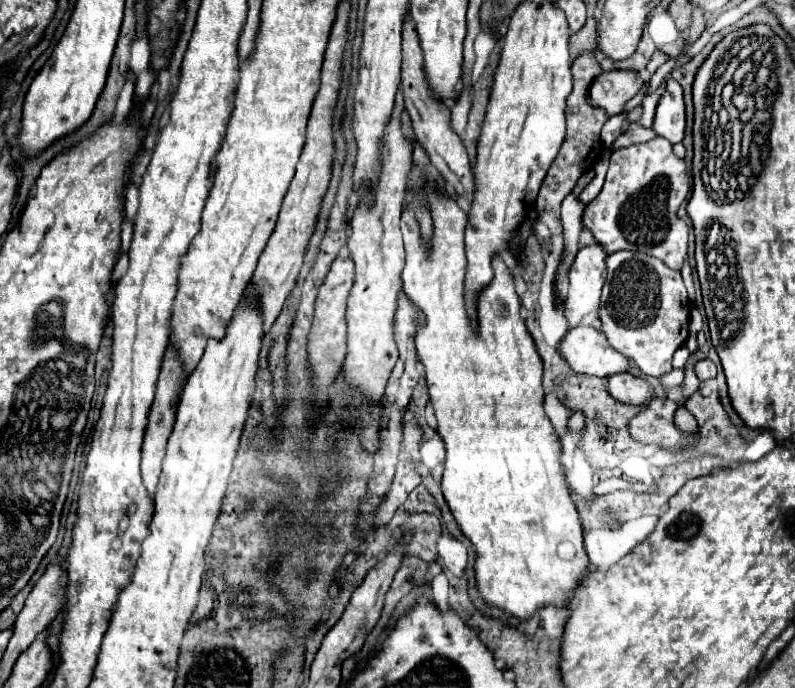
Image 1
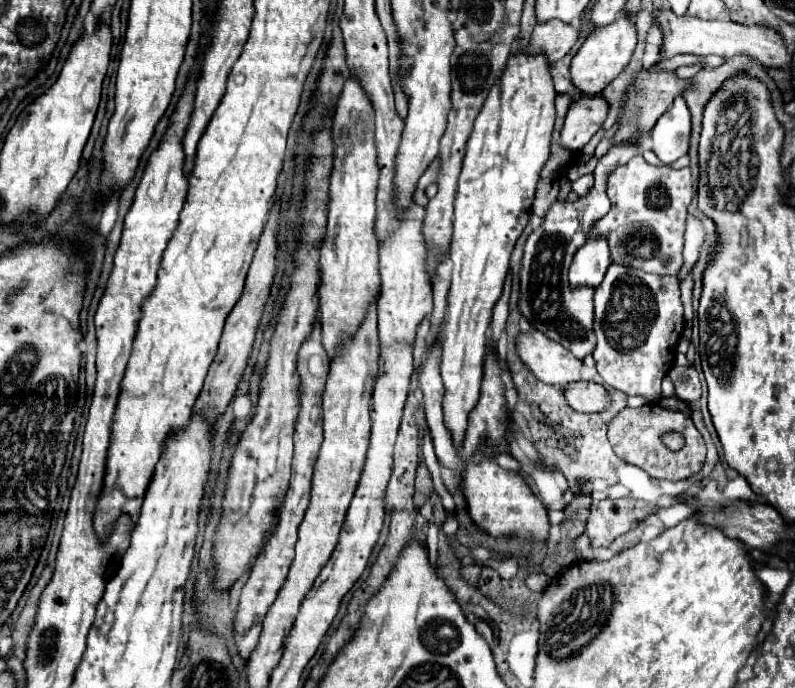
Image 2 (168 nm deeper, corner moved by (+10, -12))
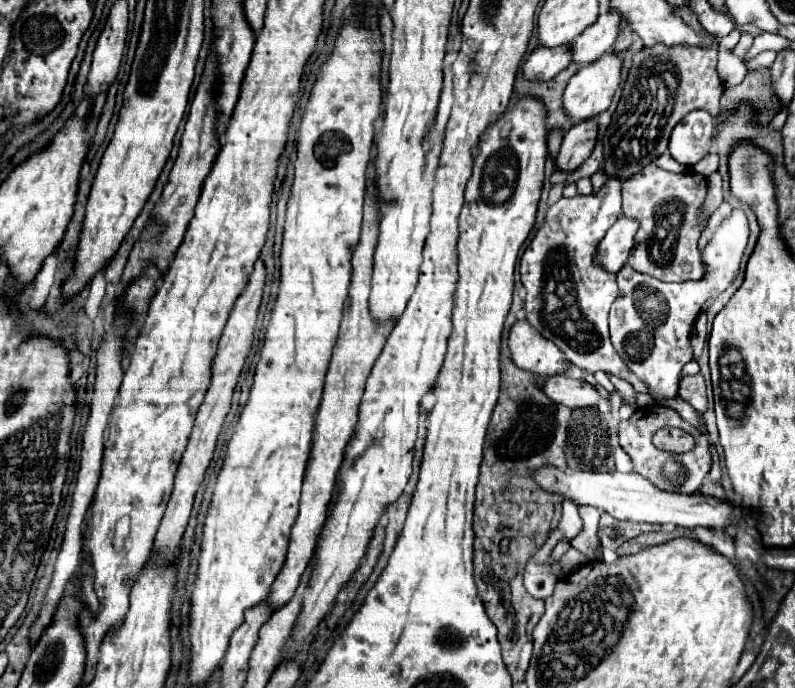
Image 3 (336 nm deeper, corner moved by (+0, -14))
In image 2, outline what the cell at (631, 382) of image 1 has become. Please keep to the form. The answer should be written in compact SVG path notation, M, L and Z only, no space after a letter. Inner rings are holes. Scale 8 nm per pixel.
M577 382L563 388L567 404L577 412L603 412L609 406L609 394L601 384Z

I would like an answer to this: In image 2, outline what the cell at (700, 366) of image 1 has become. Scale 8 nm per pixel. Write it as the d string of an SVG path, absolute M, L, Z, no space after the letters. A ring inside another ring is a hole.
M673 366L669 370L669 378L675 384L675 392L683 402L695 402L701 396L701 382L695 368Z

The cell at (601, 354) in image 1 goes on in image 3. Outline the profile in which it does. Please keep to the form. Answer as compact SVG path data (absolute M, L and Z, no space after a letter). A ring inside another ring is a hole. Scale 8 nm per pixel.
M529 322L513 324L509 332L509 348L513 362L535 376L557 376L565 374L569 368L569 360L563 358L563 350L543 338Z

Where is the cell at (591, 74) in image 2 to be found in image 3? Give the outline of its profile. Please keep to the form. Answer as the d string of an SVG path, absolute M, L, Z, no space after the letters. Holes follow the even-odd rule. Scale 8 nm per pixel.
M611 52L611 54L603 54L599 60L591 62L589 66L579 68L579 72L569 80L565 94L563 94L563 108L565 108L567 116L571 116L575 122L583 122L583 120L595 118L603 110L607 110L613 100L613 94L621 82L621 66L623 66L621 54Z

